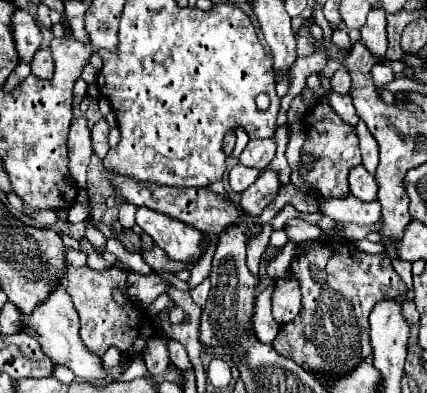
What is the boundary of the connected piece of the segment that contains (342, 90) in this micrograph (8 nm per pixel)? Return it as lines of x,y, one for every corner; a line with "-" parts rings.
339,70
331,78
332,91
341,95
348,94
351,87
349,74
344,70

